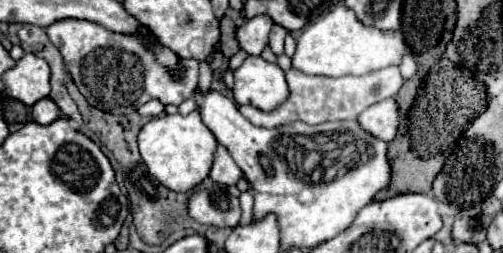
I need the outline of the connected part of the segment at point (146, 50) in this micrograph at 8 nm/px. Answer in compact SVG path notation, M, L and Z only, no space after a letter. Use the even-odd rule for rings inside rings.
M59 20L51 26L45 28L49 40L59 48L65 66L69 70L69 74L73 76L79 92L87 98L87 102L103 112L109 114L129 114L129 110L137 110L139 106L143 106L145 102L157 98L161 100L165 106L167 104L175 104L179 106L183 100L191 98L195 94L197 88L197 78L199 78L199 62L193 58L179 58L171 48L163 46L155 34L147 28L141 26L139 34L121 34L121 32L111 32L95 22L87 22L87 20Z

